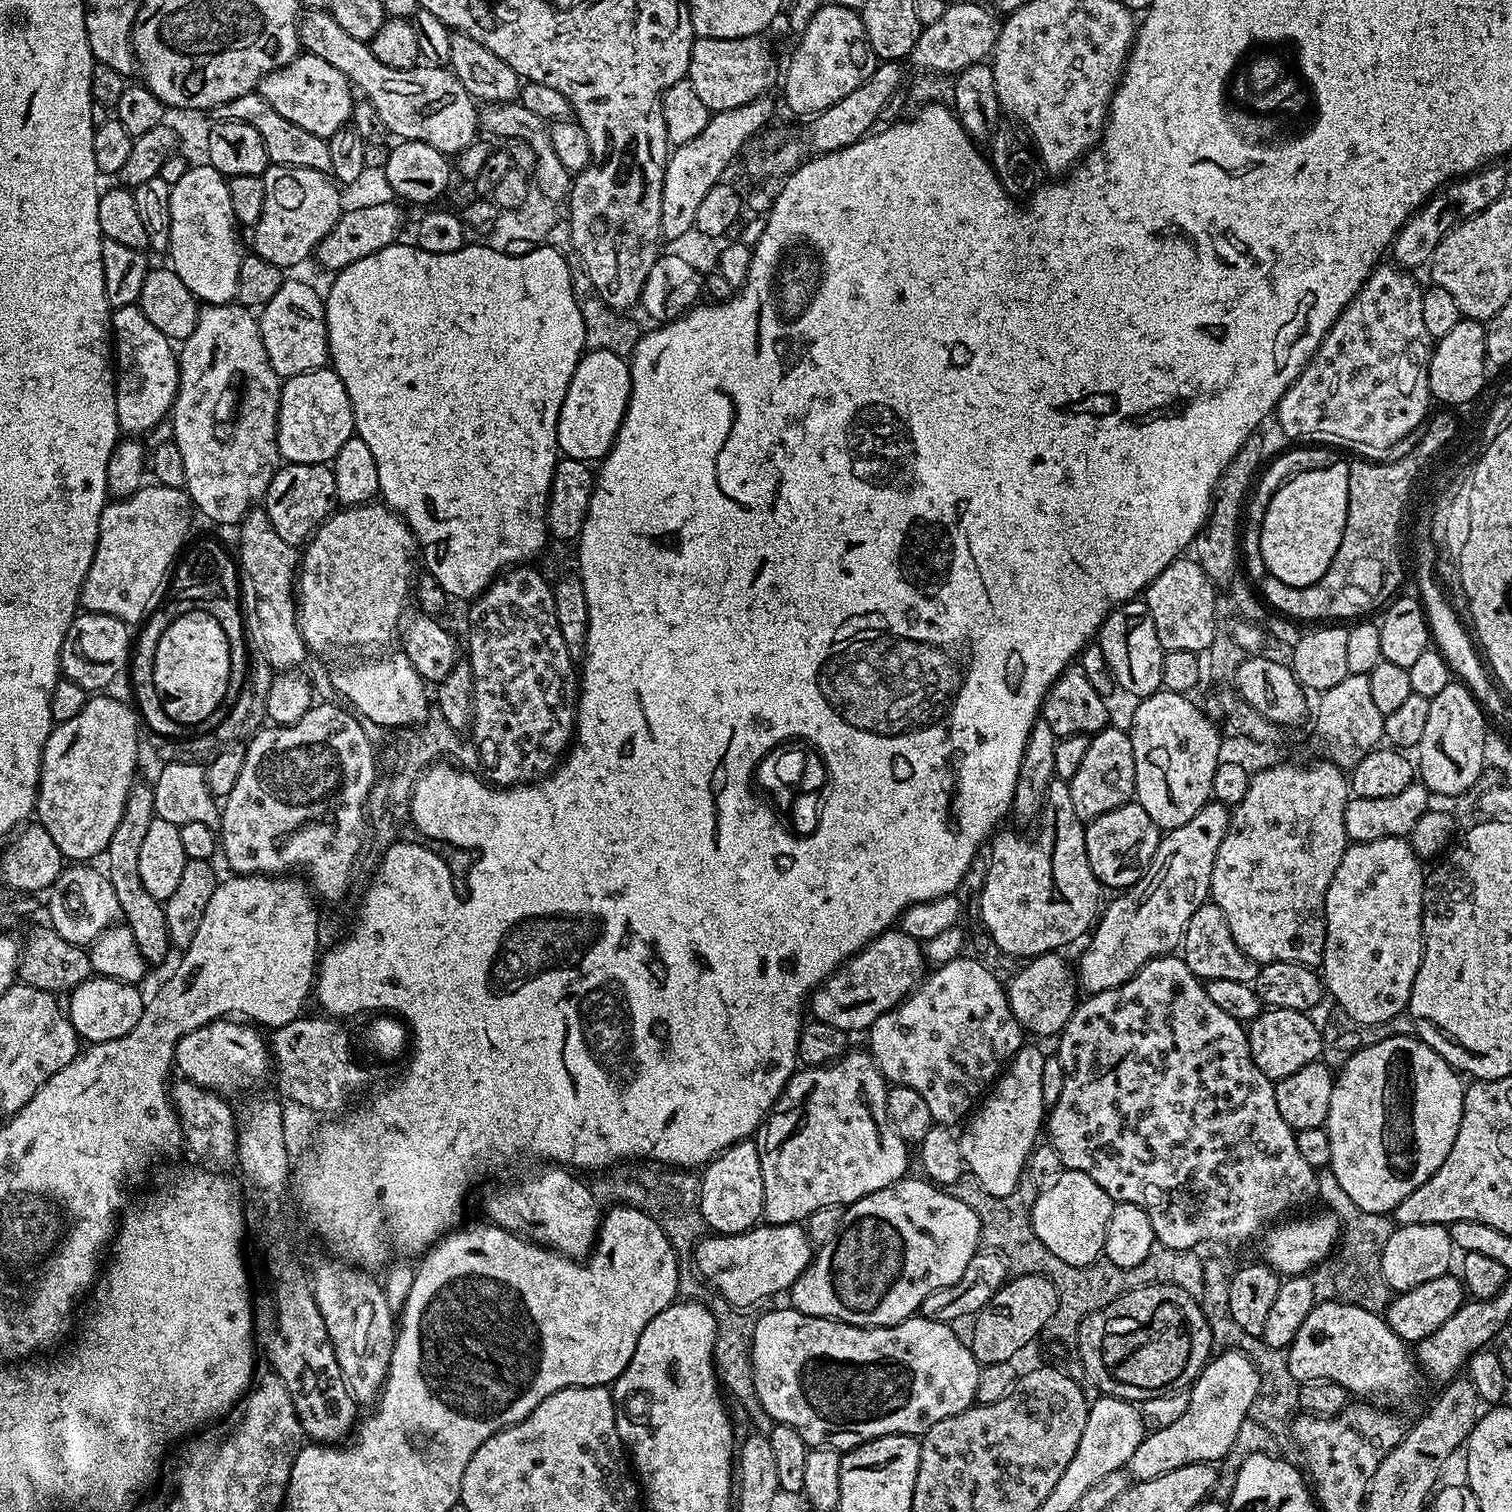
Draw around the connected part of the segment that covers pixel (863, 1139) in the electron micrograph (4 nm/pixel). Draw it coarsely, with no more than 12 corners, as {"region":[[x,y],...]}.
{"region":[[867,1051],[793,1072],[755,1133],[763,1219],[888,1188],[909,1145]]}

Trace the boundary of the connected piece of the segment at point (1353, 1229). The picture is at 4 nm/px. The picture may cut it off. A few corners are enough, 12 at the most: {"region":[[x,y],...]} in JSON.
{"region":[[1317,1169],[1317,1199],[1341,1226],[1311,1275],[1316,1302],[1383,1313],[1381,1258],[1394,1227]]}

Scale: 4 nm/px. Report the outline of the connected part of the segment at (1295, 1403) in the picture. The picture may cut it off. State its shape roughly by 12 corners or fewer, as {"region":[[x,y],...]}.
{"region":[[1242,1336],[1238,1348],[1260,1379],[1248,1411],[1280,1444],[1283,1459],[1302,1453],[1290,1425],[1300,1408],[1301,1381],[1287,1351]]}

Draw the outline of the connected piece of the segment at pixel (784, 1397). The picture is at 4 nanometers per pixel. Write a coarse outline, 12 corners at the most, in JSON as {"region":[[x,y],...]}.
{"region":[[919,1314],[756,1316],[754,1390],[809,1449],[920,1438],[982,1367]]}

